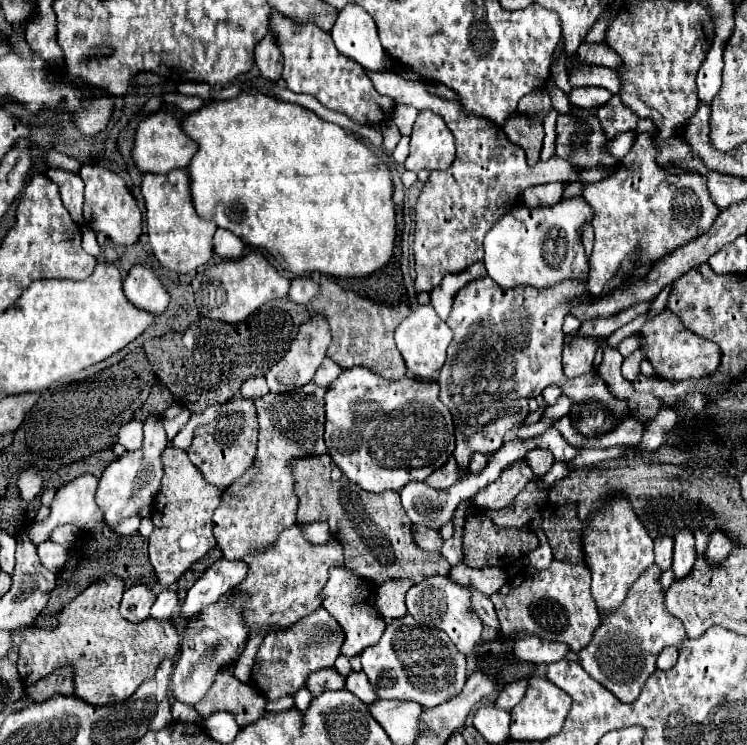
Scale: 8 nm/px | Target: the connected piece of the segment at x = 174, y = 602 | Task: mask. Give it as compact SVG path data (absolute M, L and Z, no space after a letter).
M168 587L168 589L164 589L164 591L158 595L156 603L154 603L152 609L150 609L150 615L152 615L154 619L172 619L172 617L178 613L178 609L180 609L178 593Z

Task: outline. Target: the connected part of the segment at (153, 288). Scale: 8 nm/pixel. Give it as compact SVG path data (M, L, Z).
M134 265L126 275L124 295L134 307L152 315L160 315L168 305L168 291L160 279L142 265Z

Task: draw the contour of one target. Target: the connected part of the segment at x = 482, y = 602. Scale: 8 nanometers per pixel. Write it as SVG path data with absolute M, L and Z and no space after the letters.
M466 587L468 593L470 593L470 601L472 601L472 609L474 613L480 617L482 623L494 627L498 631L498 619L496 619L496 611L494 611L494 605L490 601L488 595L484 595L482 591L474 589L474 587Z

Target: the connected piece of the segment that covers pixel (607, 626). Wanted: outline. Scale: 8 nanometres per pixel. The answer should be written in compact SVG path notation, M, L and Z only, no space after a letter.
M656 565L644 571L630 589L626 603L610 619L602 619L594 641L580 653L580 665L622 703L638 699L642 685L656 671L656 657L664 647L680 647L688 639L680 619L664 607L664 591L660 589L658 575L660 569Z

